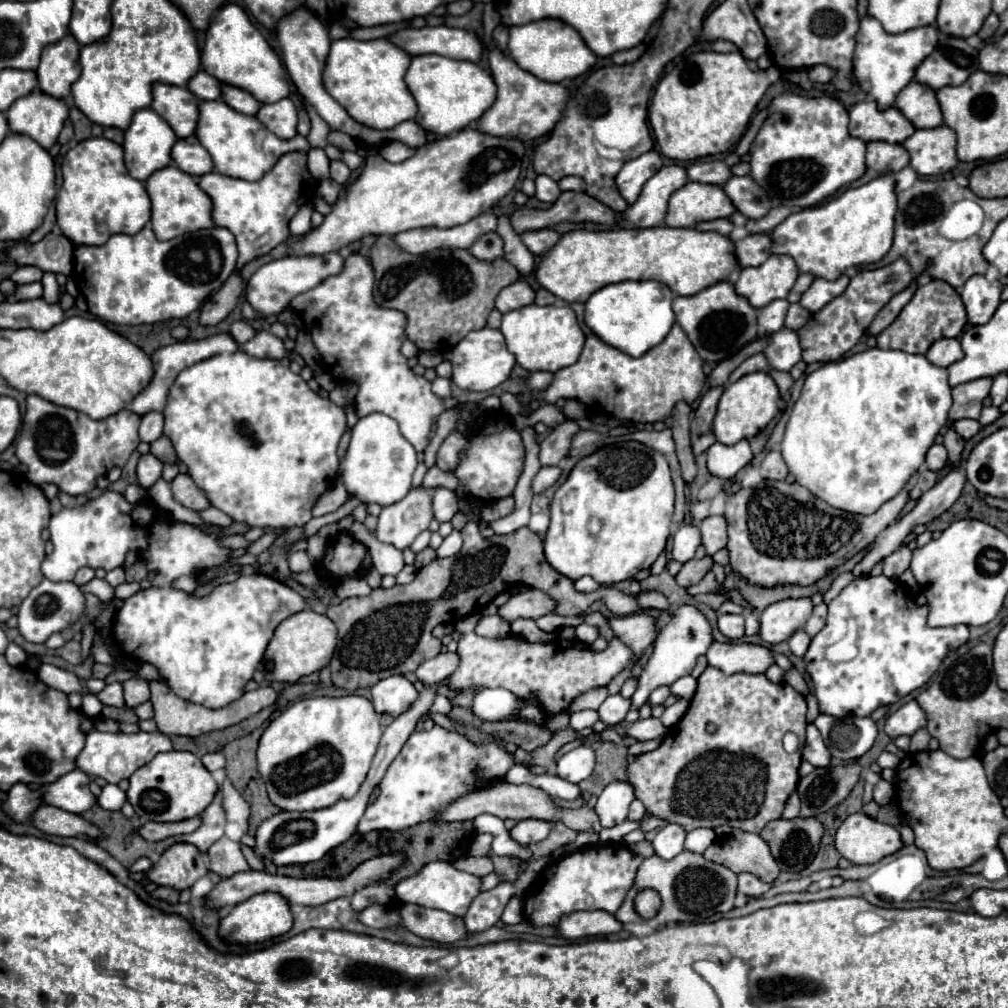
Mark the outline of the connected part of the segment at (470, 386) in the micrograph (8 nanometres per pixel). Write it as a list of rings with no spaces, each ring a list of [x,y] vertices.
[[[481,328],[475,332],[469,332],[455,348],[453,348],[453,382],[463,390],[493,390],[499,384],[503,384],[513,366],[515,356],[505,348],[505,338],[501,330],[493,328]]]

